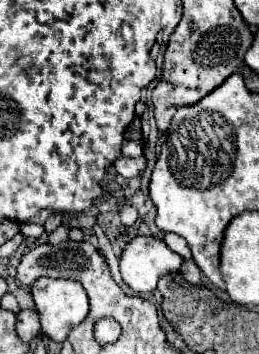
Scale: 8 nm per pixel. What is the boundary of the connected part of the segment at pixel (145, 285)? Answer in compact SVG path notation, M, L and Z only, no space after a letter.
M137 236L133 238L121 256L121 276L125 284L137 292L153 292L157 282L165 274L179 272L183 258L175 254L161 238Z

